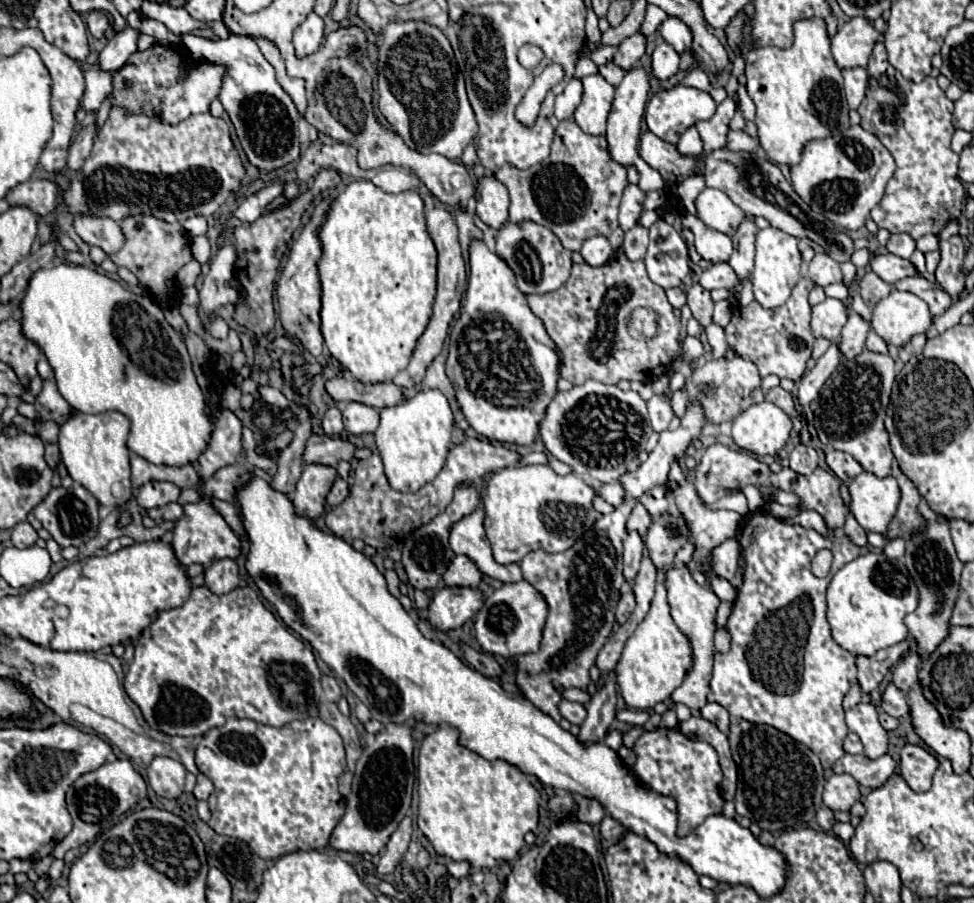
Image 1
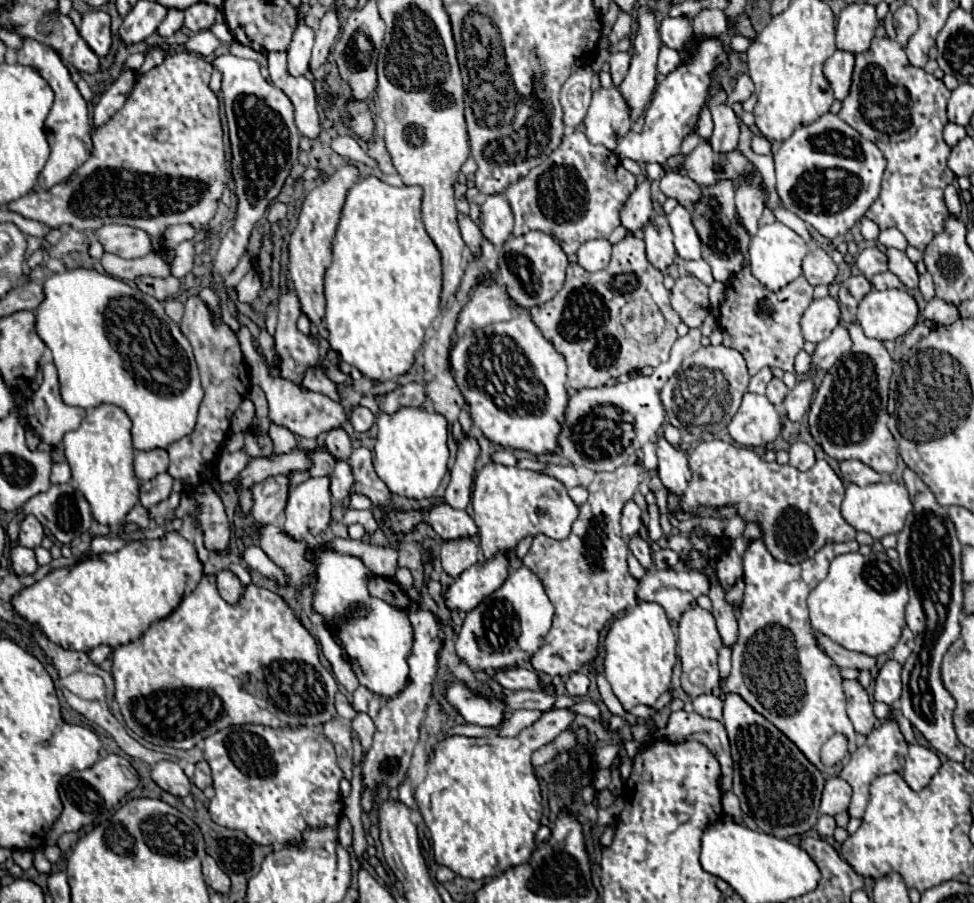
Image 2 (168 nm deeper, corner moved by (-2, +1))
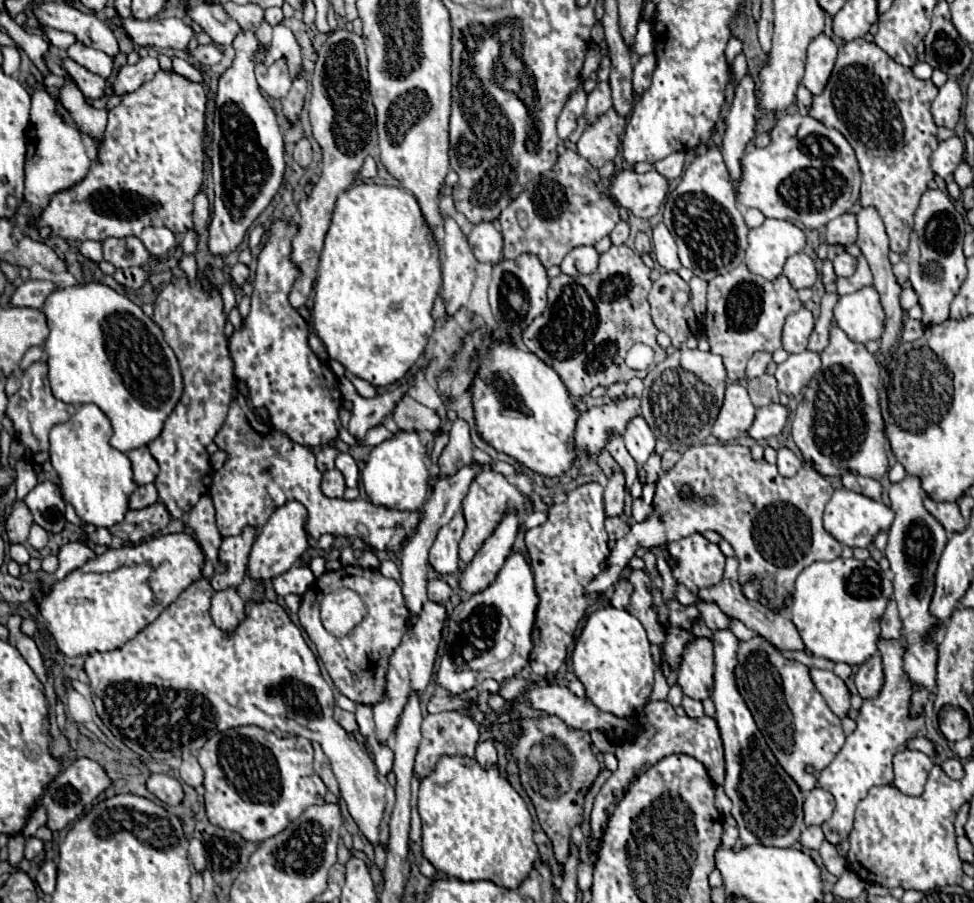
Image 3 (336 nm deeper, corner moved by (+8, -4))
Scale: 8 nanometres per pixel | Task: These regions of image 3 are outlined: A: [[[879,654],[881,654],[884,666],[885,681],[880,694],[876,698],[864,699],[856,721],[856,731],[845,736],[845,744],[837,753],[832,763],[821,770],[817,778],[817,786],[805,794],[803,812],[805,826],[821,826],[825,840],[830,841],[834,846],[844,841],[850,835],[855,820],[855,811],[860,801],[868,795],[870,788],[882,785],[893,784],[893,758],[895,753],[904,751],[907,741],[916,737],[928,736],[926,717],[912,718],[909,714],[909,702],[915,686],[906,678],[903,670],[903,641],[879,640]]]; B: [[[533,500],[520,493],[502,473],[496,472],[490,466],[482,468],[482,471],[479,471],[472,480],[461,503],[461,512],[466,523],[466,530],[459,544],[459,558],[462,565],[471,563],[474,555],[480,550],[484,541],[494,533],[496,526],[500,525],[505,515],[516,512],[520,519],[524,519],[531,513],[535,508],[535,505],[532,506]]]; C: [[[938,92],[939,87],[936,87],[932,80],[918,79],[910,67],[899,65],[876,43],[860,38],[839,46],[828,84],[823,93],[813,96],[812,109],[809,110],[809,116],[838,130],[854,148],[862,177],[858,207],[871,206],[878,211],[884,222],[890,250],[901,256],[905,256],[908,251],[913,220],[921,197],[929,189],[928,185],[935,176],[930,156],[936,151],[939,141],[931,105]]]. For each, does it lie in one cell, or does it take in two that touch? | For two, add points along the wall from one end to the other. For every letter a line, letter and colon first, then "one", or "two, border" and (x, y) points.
A: two, border (817, 785), (825, 788), (832, 795), (832, 799), (835, 802), (833, 812), (821, 826)
B: one
C: one

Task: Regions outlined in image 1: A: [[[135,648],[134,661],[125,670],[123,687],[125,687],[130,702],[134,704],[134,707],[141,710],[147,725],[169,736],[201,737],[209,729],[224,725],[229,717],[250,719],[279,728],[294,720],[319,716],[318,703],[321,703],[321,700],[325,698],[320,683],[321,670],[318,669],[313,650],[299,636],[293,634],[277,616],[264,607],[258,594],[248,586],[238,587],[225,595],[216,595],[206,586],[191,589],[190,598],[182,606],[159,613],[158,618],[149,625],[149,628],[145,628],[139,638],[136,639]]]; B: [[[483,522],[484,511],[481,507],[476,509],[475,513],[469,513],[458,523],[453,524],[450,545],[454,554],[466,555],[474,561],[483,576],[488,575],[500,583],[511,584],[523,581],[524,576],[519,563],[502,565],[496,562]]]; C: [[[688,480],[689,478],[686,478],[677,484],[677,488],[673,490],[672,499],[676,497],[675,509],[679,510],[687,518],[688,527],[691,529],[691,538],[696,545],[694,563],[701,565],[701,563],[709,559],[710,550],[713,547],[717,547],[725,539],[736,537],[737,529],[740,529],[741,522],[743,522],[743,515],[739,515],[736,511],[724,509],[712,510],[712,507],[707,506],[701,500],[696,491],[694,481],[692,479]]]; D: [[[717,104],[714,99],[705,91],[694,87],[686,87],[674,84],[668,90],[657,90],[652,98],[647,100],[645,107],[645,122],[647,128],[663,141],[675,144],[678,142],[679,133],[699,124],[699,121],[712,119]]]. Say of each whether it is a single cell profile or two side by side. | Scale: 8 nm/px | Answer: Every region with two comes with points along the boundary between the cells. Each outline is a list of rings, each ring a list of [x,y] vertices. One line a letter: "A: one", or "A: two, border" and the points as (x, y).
A: one
B: one
C: one
D: one

